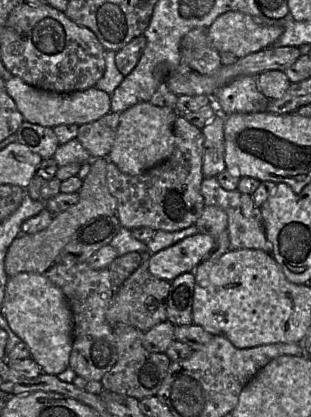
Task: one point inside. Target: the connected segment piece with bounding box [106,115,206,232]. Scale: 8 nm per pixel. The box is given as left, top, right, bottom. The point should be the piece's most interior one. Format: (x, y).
(167, 197)

